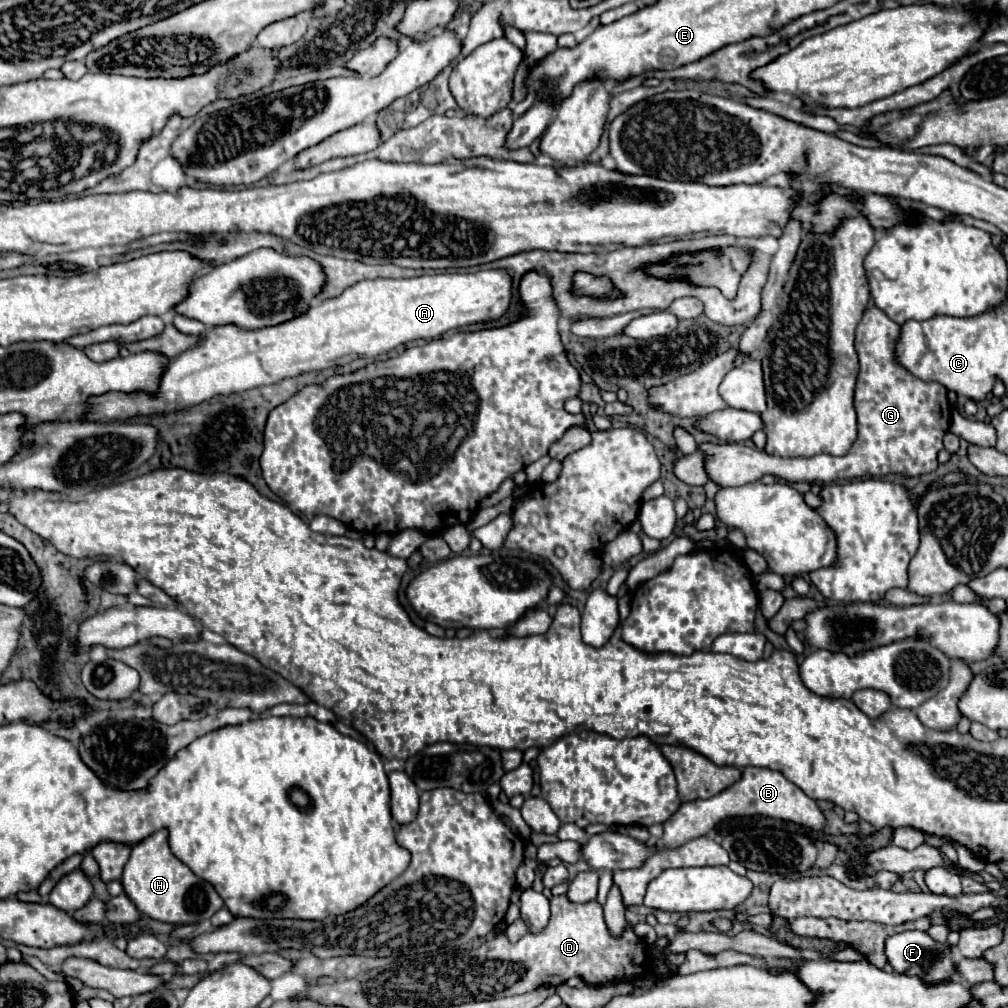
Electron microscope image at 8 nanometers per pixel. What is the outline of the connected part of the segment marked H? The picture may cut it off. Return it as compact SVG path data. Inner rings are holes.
M162 828L144 838L142 842L134 844L120 882L128 898L136 904L136 908L140 908L142 914L158 922L168 924L202 922L212 918L212 914L224 906L222 898L218 896L210 882L198 878L188 866L176 860L168 846L168 828Z

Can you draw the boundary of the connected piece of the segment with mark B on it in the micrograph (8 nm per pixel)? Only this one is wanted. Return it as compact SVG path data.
M748 766L748 768L744 768L742 778L734 786L716 794L714 798L680 804L680 808L664 822L664 836L660 840L656 840L656 844L660 844L660 848L676 848L676 846L686 844L692 838L698 838L698 836L710 832L720 820L724 820L728 816L754 816L754 814L788 820L788 822L794 822L798 826L804 826L804 828L810 828L816 832L824 830L824 826L826 826L826 818L824 818L822 810L818 808L816 800L808 798L796 784L786 780L776 770Z

